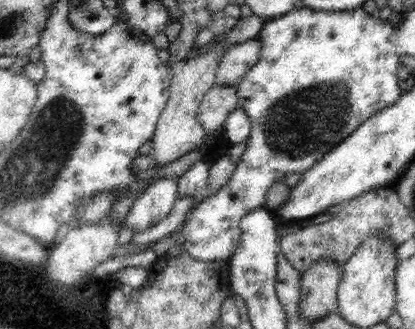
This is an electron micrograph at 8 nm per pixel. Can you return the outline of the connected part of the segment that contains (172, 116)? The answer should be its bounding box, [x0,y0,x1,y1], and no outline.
[150,40,231,167]

